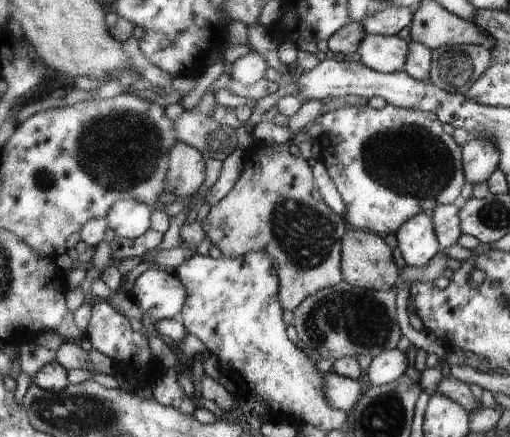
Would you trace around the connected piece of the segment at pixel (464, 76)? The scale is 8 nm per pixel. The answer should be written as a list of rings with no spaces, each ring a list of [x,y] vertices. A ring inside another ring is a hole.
[[[472,44],[442,45],[433,49],[429,82],[446,92],[465,95],[472,84],[494,63],[490,53],[490,49]]]

